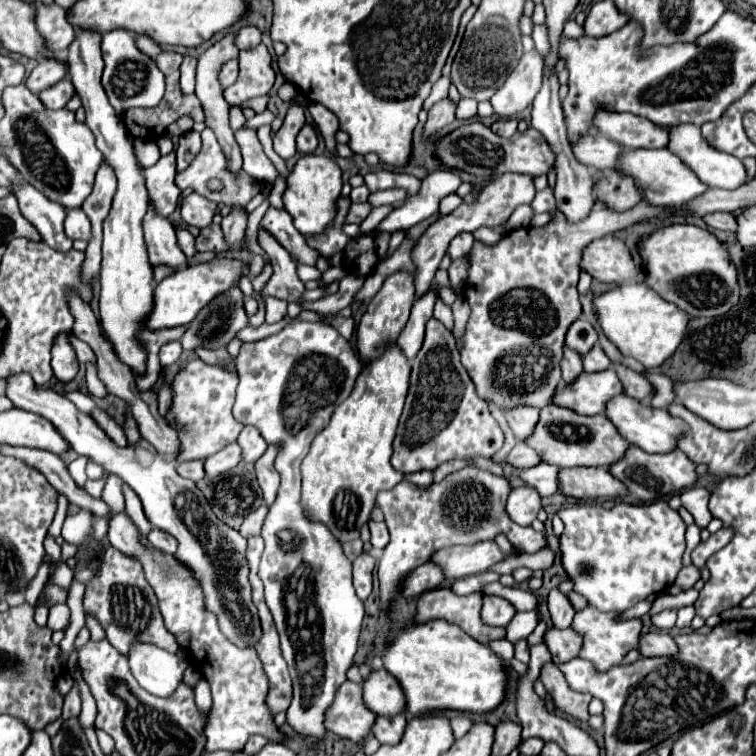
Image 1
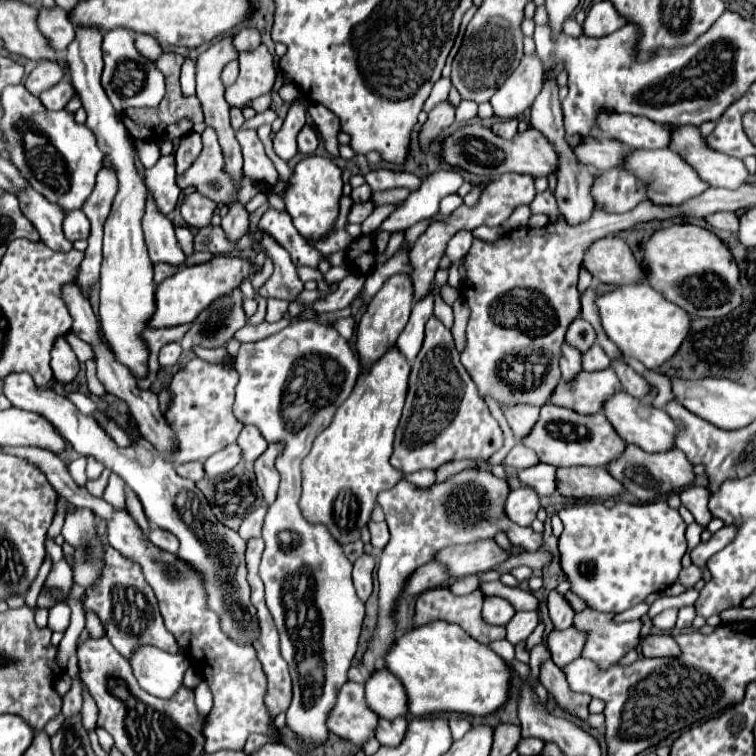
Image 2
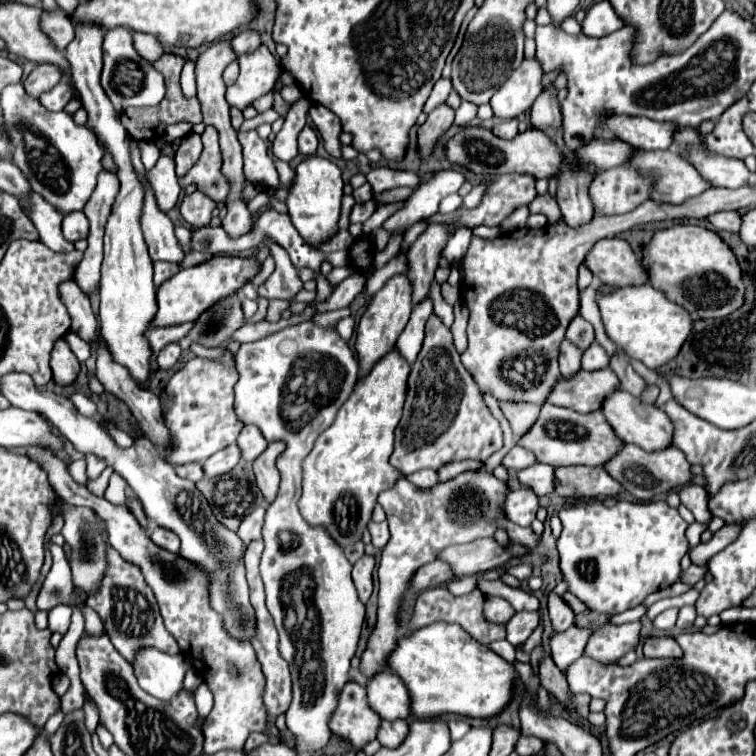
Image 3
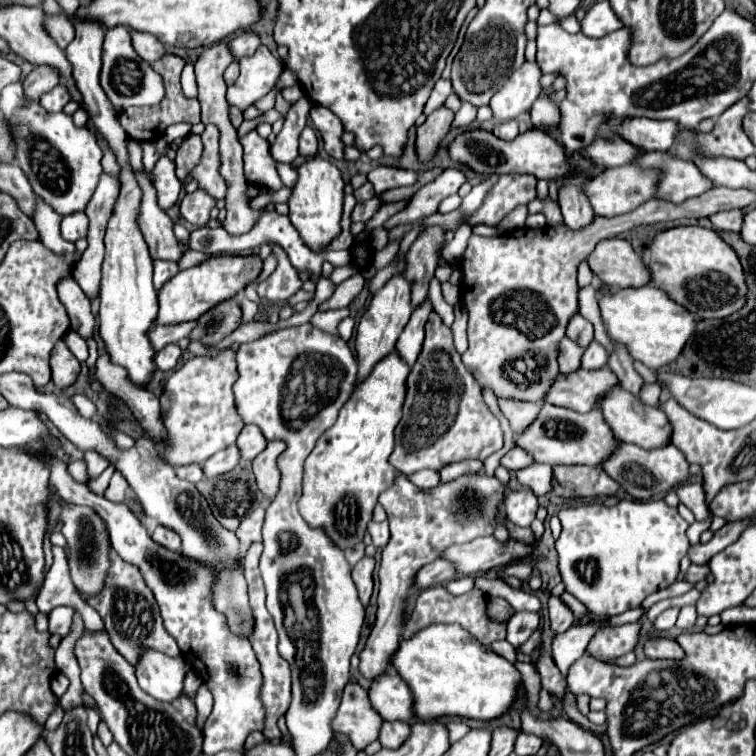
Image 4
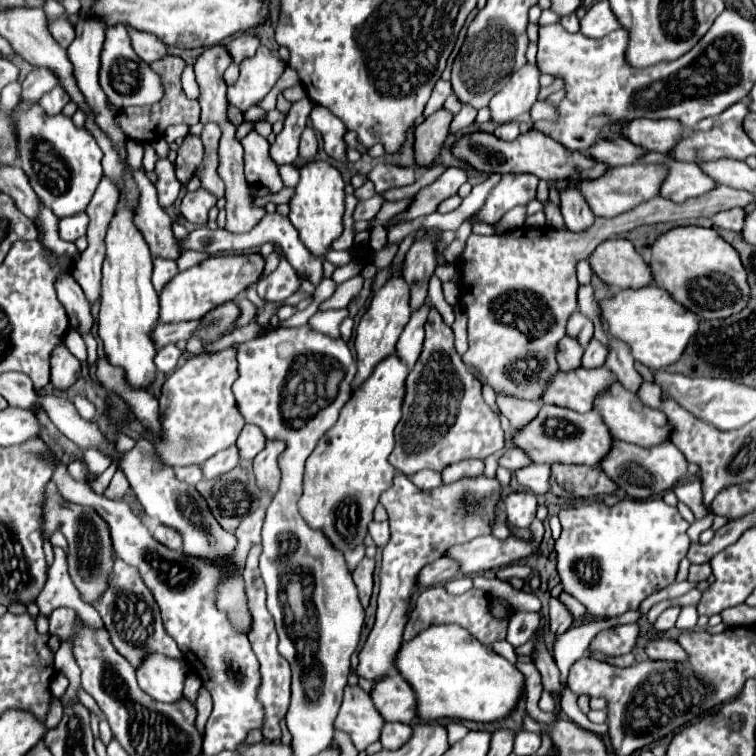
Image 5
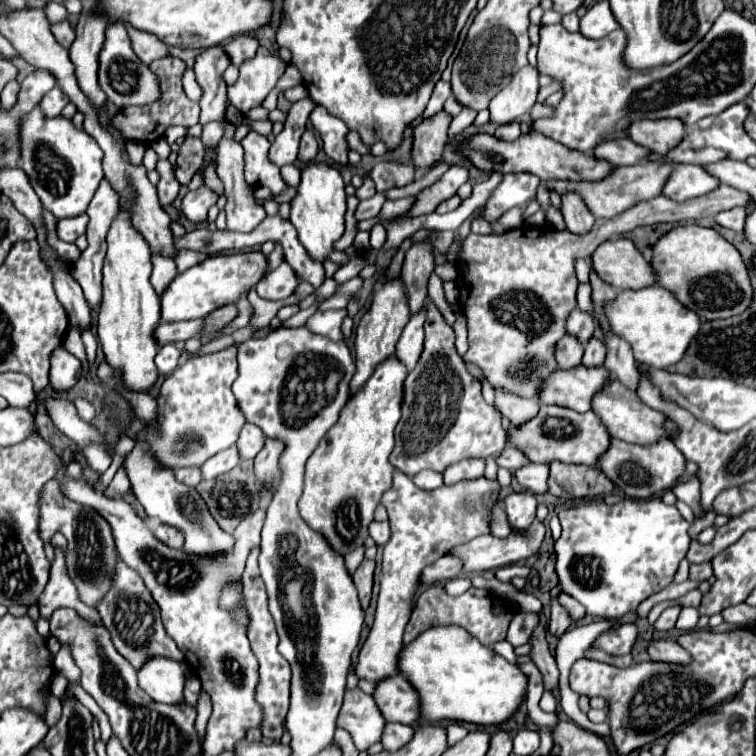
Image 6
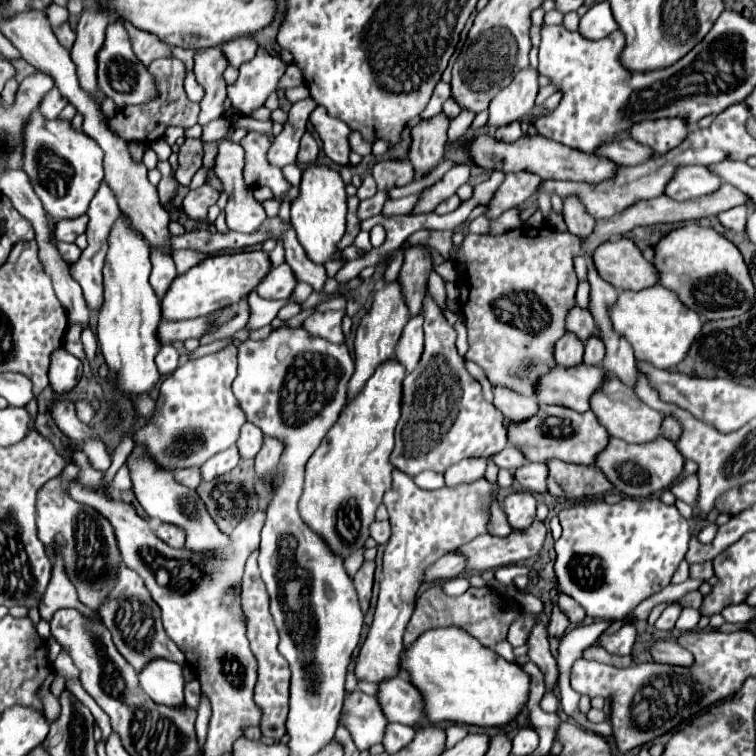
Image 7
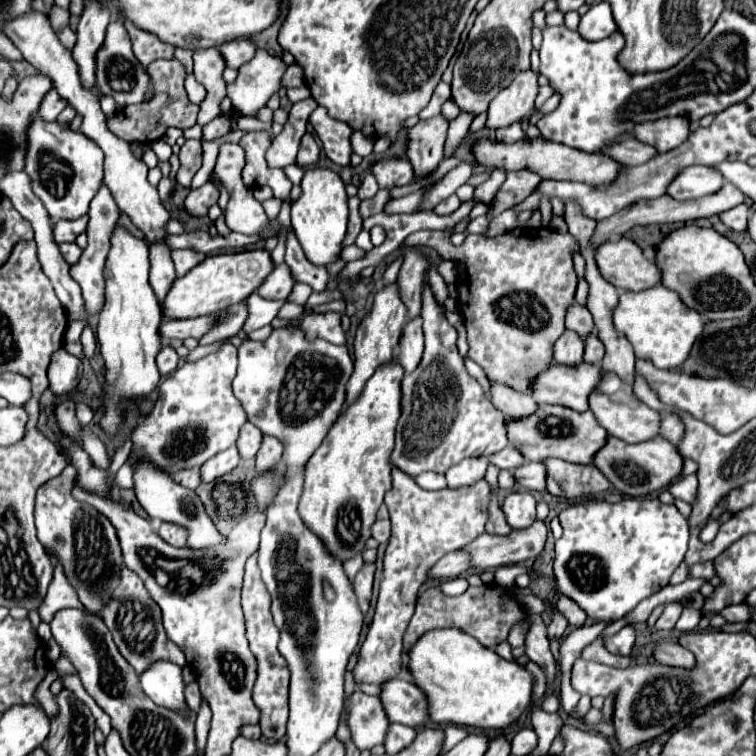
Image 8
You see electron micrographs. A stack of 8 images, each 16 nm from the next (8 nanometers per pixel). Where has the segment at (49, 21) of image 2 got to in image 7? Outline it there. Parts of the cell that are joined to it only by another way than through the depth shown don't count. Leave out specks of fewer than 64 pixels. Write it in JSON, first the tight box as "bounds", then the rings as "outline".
{"bounds":[52,22,76,48],"outline":[[[68,22],[62,24],[62,26],[58,26],[58,28],[52,28],[52,30],[54,30],[54,34],[56,34],[58,40],[68,40],[68,48],[72,48],[72,44],[74,44],[74,40],[76,40],[76,34],[74,34],[74,30],[70,28]]]}

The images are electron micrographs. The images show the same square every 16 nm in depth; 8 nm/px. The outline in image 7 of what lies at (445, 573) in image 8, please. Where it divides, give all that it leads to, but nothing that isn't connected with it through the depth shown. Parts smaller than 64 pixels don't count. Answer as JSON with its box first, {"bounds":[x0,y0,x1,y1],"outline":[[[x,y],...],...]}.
{"bounds":[424,554,464,584],"outline":[[[446,554],[438,560],[438,564],[434,564],[432,568],[428,568],[428,572],[424,572],[424,582],[432,584],[432,582],[446,582],[452,578],[462,576],[464,572],[464,558],[460,554]]]}

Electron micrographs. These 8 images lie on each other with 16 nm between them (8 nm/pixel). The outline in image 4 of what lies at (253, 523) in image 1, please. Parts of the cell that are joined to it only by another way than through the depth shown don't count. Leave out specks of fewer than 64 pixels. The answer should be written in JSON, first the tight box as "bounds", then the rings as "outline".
{"bounds":[236,506,264,558],"outline":[[[264,506],[250,510],[242,517],[242,524],[236,530],[236,536],[240,536],[242,548],[240,548],[240,558],[244,558],[244,552],[248,550],[248,544],[252,544],[252,540],[260,540],[260,530],[264,524]]]}

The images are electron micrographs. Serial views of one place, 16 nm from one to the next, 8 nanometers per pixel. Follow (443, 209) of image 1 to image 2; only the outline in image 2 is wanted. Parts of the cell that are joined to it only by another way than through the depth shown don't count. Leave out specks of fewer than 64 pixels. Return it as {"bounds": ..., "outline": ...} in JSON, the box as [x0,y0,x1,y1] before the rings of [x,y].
{"bounds":[440,194,462,216],"outline":[[[450,194],[450,196],[446,196],[446,198],[440,202],[440,214],[448,216],[448,214],[450,214],[452,210],[456,210],[460,204],[462,204],[462,198],[460,198],[458,194]]]}

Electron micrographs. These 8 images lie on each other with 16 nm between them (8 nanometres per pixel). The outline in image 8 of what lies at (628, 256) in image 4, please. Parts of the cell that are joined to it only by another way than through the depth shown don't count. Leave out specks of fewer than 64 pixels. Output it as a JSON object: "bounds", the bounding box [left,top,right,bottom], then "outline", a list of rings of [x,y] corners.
{"bounds":[596,238,660,292],"outline":[[[628,238],[600,244],[596,248],[596,266],[604,280],[618,290],[640,292],[660,282],[660,270]]]}

